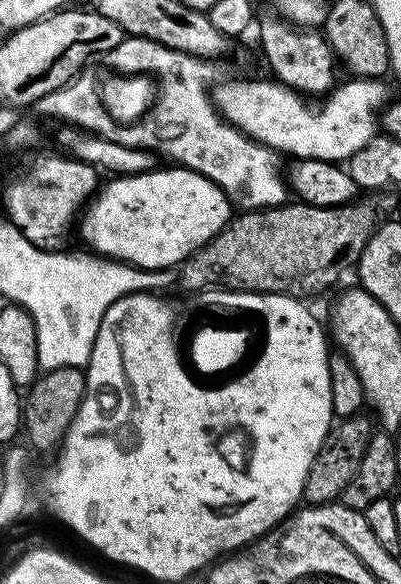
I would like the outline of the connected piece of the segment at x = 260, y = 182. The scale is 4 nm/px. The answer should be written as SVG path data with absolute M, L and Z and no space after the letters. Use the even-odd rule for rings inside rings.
M126 37L124 42L104 54L103 62L112 70L107 78L95 80L95 76L86 73L76 84L48 94L43 99L44 105L49 105L50 112L58 114L66 123L114 142L115 136L119 136L119 116L115 116L111 108L107 106L107 102L104 102L103 84L107 84L107 80L133 80L131 70L151 68L151 70L163 72L165 76L165 86L163 86L165 94L161 98L163 104L153 114L149 126L143 126L125 134L125 138L127 136L131 138L130 148L156 152L165 158L174 158L177 161L174 163L202 174L216 186L227 186L231 190L231 196L245 194L245 202L240 207L242 211L264 210L270 206L280 206L286 201L287 178L283 173L283 168L281 172L281 162L277 159L280 158L278 151L242 134L218 114L211 97L208 61L192 58L189 54L160 46L146 38ZM97 102L103 108L107 108L111 114L105 114L105 110L99 110L101 106ZM159 134L163 134L163 138L167 134L169 138L167 146L159 147L159 144L149 142L149 140L157 140Z

